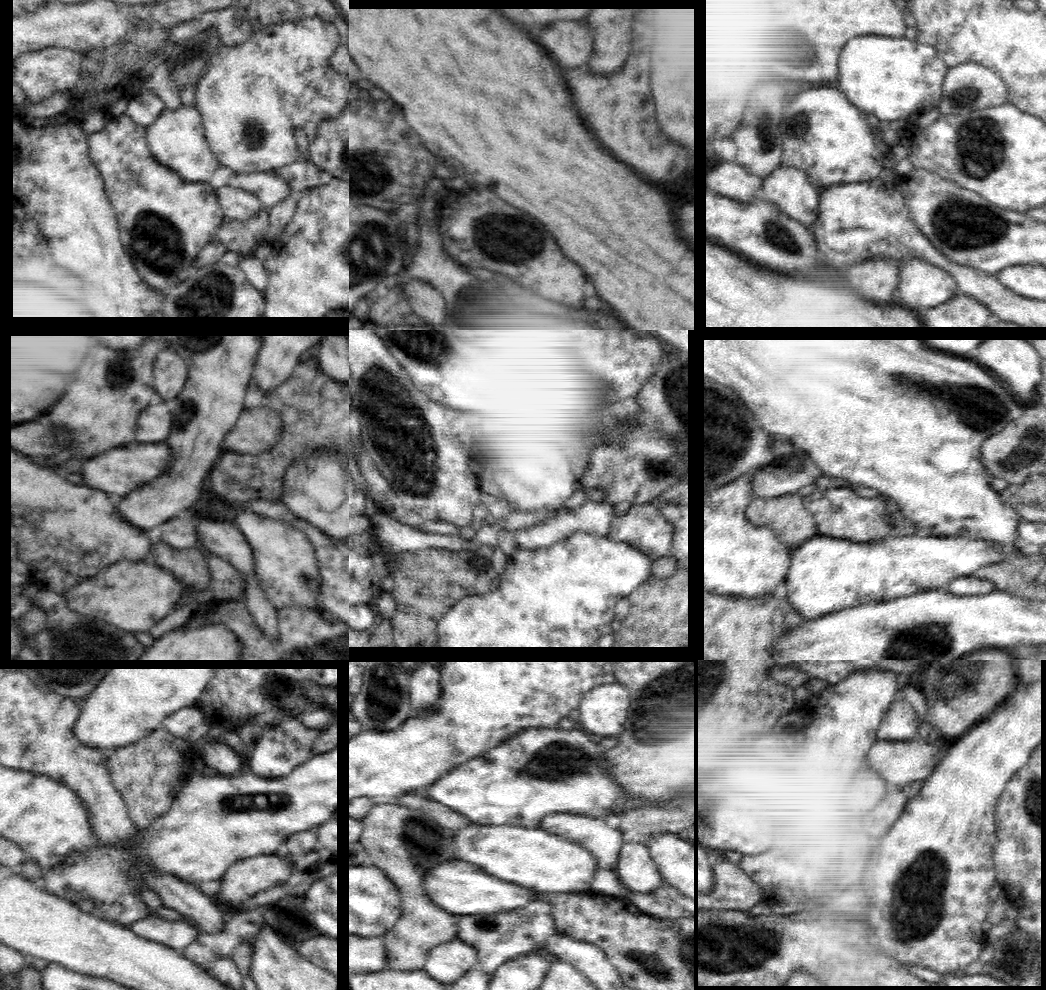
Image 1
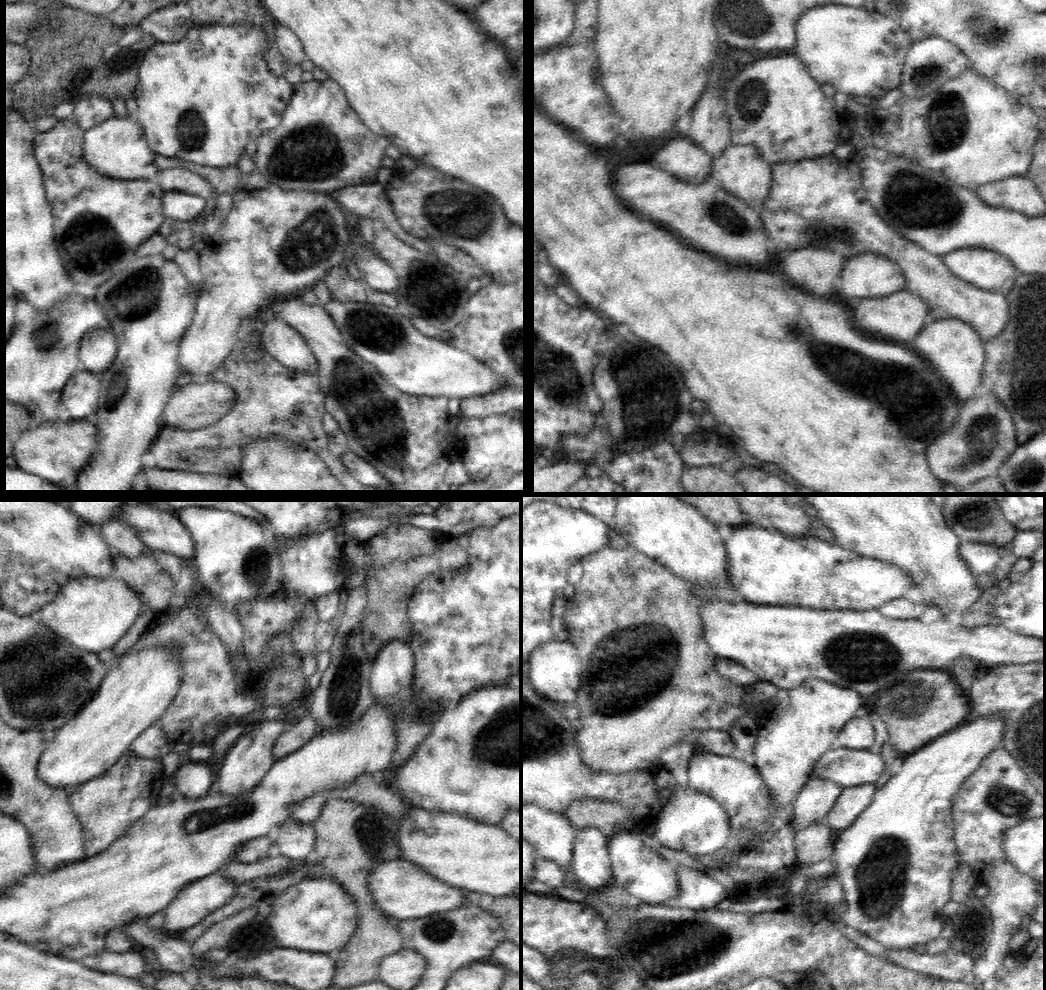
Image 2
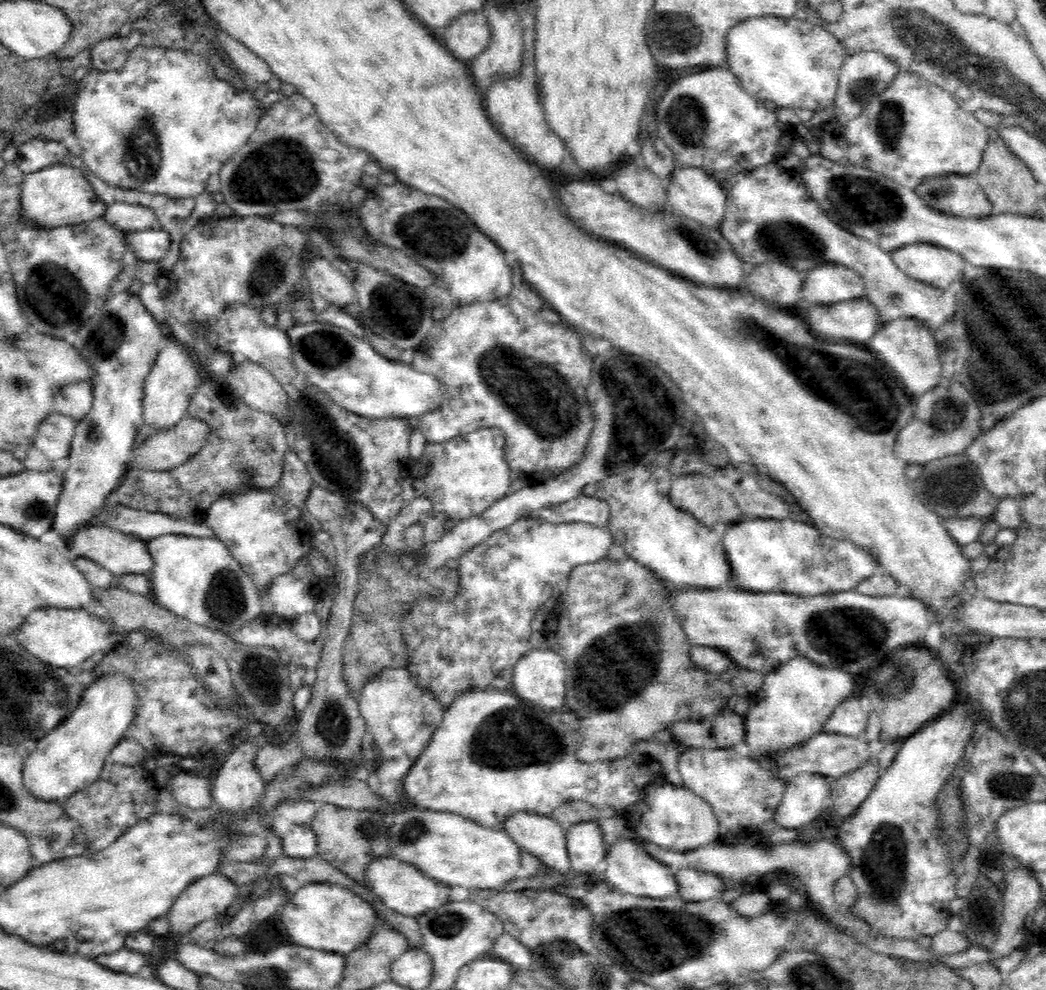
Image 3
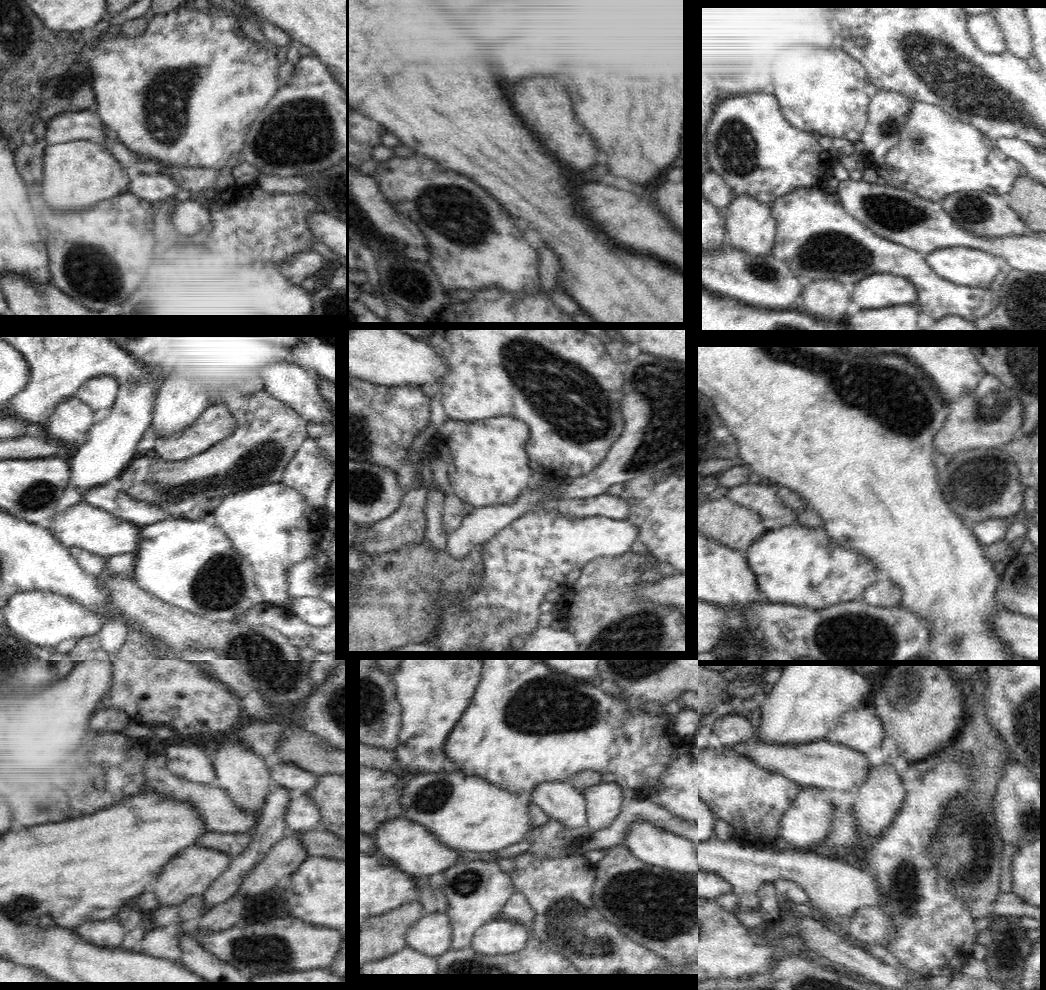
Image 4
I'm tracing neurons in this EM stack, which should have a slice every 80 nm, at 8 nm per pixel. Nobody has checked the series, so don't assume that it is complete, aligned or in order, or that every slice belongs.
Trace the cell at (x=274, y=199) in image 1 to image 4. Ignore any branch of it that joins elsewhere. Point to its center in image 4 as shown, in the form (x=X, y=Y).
(x=152, y=189)

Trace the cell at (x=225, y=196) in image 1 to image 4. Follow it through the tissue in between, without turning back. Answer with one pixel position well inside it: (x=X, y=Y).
(x=188, y=218)

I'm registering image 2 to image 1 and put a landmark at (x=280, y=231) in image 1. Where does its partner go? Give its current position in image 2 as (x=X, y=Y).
(x=217, y=230)

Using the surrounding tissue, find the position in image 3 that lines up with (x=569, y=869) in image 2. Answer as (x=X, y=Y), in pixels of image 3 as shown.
(x=561, y=865)

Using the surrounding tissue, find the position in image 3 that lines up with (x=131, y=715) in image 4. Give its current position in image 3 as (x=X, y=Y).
(x=143, y=749)

